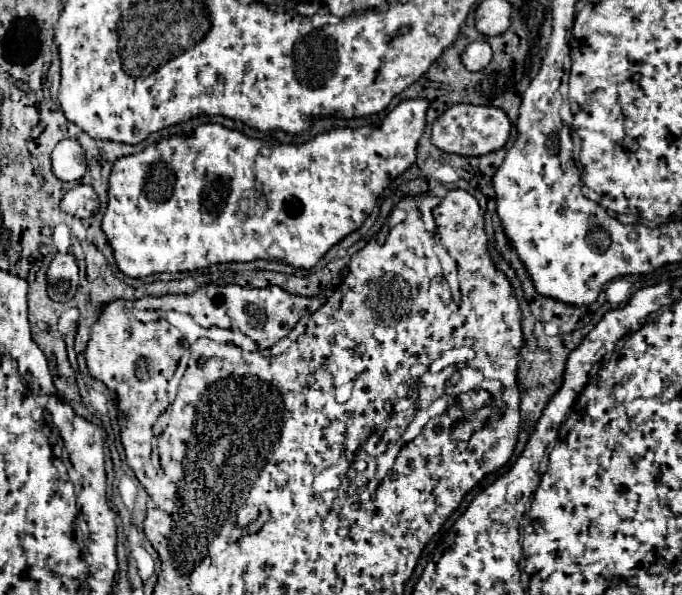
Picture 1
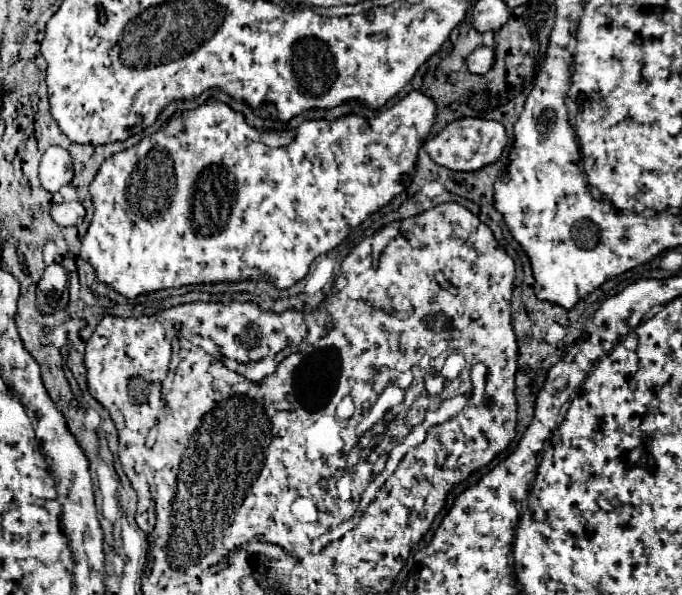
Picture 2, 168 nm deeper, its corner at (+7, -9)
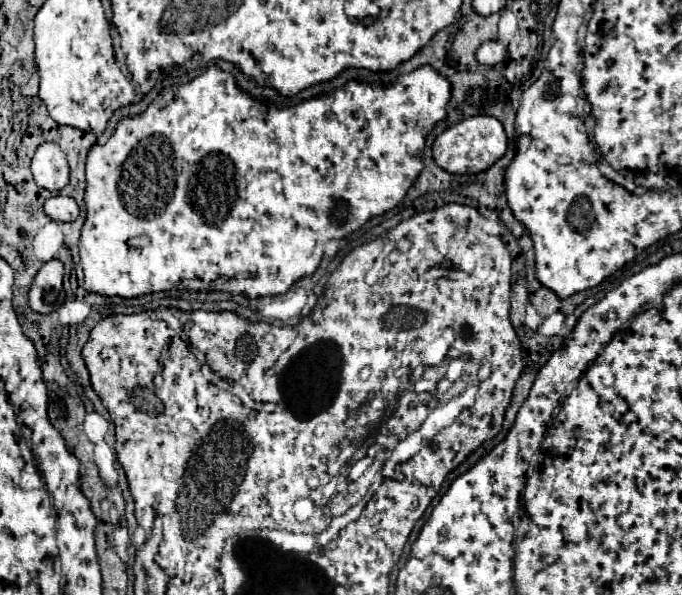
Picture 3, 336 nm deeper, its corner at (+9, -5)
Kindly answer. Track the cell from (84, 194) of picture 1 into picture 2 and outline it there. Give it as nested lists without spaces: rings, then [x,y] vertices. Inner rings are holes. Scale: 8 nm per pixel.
[[[71,201],[71,203],[59,203],[51,209],[51,219],[59,225],[59,227],[71,227],[71,225],[81,225],[85,217],[85,209],[79,201]]]

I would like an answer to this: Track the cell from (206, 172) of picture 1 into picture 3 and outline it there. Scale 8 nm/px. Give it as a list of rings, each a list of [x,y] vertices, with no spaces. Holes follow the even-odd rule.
[[[429,65],[411,71],[395,81],[391,87],[381,85],[363,85],[363,83],[347,83],[327,97],[315,97],[303,101],[295,107],[277,109],[275,105],[261,105],[249,95],[241,93],[235,85],[235,79],[229,73],[223,73],[217,67],[207,69],[203,75],[195,77],[191,83],[177,87],[177,99],[169,101],[167,107],[159,107],[151,103],[145,113],[135,119],[123,117],[119,127],[111,135],[105,145],[97,145],[87,155],[87,189],[85,189],[85,205],[87,219],[81,229],[81,267],[85,273],[85,289],[101,295],[119,295],[119,297],[139,297],[155,291],[169,291],[185,281],[197,281],[197,289],[205,291],[229,291],[229,293],[245,293],[249,297],[261,295],[279,295],[285,293],[297,279],[305,275],[313,275],[323,257],[323,245],[331,239],[343,239],[371,217],[381,215],[393,207],[397,207],[411,183],[423,169],[421,153],[425,147],[427,133],[435,127],[437,121],[445,119],[445,105],[451,97],[449,81],[439,75]]]

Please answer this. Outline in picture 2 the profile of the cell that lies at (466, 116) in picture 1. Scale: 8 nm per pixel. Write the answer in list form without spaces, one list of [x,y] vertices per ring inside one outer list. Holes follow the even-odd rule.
[[[459,119],[449,123],[439,135],[425,141],[423,149],[441,167],[451,171],[479,171],[485,165],[495,163],[507,145],[505,127],[499,121],[489,119]]]

